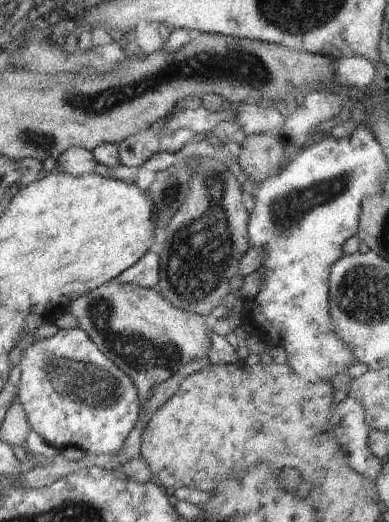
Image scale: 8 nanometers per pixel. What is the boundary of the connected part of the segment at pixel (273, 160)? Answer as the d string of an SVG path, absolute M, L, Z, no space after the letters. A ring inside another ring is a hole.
M269 134L248 135L241 149L238 164L254 186L278 176L289 155L283 140Z

